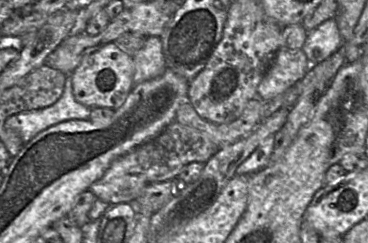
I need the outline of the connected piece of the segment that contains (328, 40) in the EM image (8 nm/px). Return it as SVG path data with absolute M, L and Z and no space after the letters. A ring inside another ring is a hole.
M331 18L308 32L302 50L306 54L309 63L316 65L333 55L342 45L343 39L336 19Z

